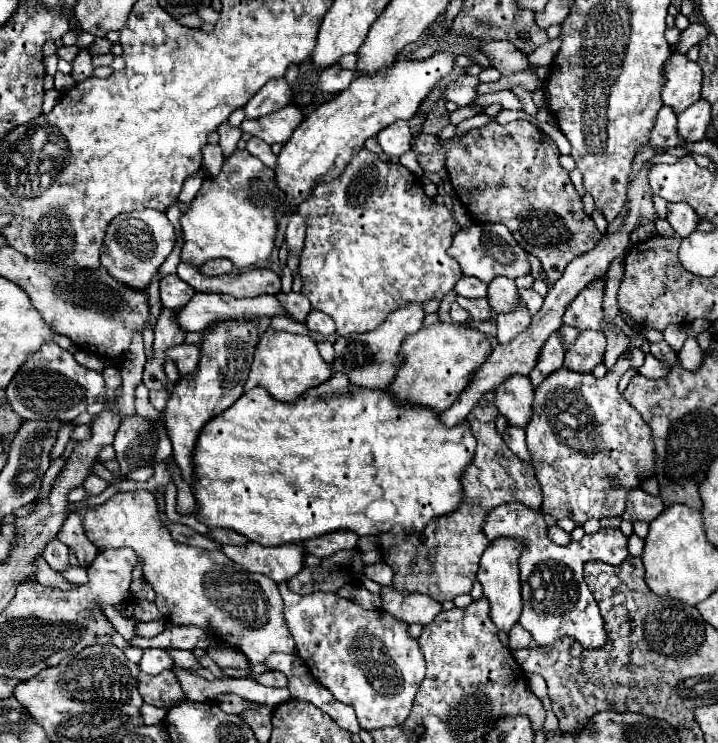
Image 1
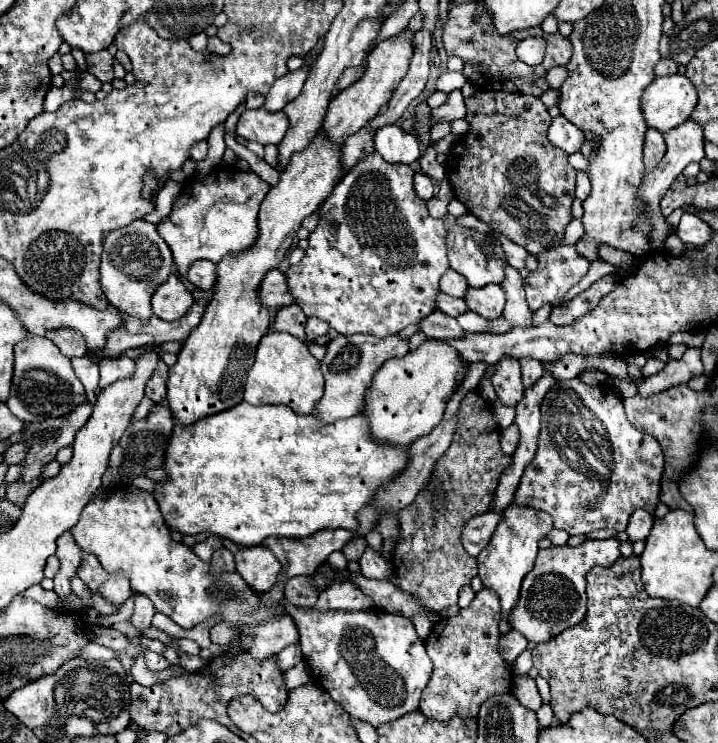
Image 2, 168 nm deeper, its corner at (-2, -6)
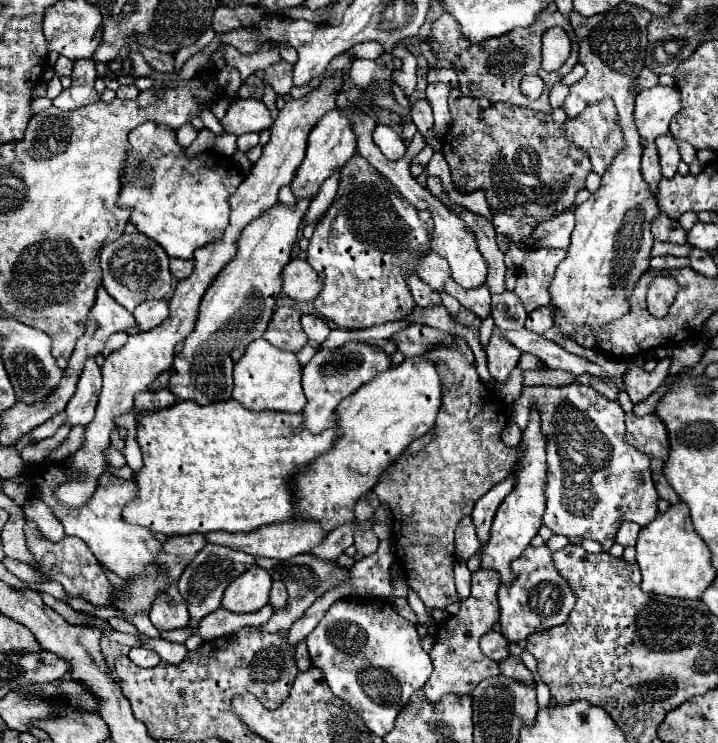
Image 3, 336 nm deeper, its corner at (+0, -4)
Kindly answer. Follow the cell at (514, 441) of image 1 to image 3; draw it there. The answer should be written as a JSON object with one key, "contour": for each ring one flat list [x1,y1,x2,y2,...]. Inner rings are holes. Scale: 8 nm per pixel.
{"contour":[[509,421,507,427,505,427,503,433,501,433,501,439,503,439,503,443,505,443,507,447,517,447,519,441,521,441,521,429,517,427,517,423]]}

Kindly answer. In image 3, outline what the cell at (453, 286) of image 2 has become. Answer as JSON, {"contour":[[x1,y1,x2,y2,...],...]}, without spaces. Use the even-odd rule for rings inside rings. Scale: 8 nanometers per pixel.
{"contour":[[431,251,425,255,425,259,421,259,421,271,417,271,417,275,437,293,443,293,445,281,451,277,451,269,449,263,445,263,445,259,441,259,437,253]]}

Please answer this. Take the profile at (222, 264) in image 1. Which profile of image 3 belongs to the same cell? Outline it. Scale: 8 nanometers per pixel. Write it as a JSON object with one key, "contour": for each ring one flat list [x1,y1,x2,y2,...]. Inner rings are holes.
{"contour":[[171,259,171,273,173,273,173,277,177,277,179,281,181,279,187,279,189,275,191,275,191,271,193,271,193,267,195,267,195,261,193,259]]}

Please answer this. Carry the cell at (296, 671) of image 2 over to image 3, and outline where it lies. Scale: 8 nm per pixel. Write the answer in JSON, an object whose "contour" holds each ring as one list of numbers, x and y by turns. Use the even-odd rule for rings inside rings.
{"contour":[[301,641,301,643,297,645,295,661,297,661,297,669,299,669,299,671,307,671,307,669,311,667,311,659,309,659,309,653,307,653,307,647,305,647,305,641]]}

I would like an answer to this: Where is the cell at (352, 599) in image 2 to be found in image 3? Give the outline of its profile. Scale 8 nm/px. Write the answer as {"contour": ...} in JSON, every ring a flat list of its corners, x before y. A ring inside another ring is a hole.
{"contour":[[185,627,185,629,173,629,173,631,167,631,167,633,161,633,163,639,167,641,173,641,173,643,185,643,191,635,199,635,197,627]]}

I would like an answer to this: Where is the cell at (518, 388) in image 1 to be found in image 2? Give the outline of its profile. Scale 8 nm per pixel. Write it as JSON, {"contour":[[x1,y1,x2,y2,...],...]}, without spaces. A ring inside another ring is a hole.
{"contour":[[501,357,495,365,495,371,491,375,491,383,497,391,497,397,505,405,517,405,523,397,523,383,521,383,521,369,519,359,513,357]]}

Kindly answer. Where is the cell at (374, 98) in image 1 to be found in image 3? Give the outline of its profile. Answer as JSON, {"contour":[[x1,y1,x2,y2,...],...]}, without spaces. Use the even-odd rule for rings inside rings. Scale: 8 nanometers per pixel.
{"contour":[[297,199,295,209,285,203,275,203,241,231,237,253,205,291,195,329,183,341,185,345,171,365,169,391,179,401,211,405,231,399,233,367,237,359,243,357,247,345,255,337,259,339,271,321,281,291,281,271,291,259,291,247,309,203,309,199]]}

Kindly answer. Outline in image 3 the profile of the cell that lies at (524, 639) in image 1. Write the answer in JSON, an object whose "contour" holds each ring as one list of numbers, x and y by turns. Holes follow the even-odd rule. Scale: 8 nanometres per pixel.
{"contour":[[489,631,481,639,481,651,485,651,485,655,489,655,489,659,493,659,493,661,507,659,509,645,511,645,511,641,503,633,497,633,497,631]]}

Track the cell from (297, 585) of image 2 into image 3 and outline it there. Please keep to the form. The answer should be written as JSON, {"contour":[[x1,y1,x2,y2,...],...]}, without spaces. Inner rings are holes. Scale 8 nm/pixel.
{"contour":[[273,581,271,595,269,595,269,605,271,605,273,609,283,609,283,607,287,607,287,599,289,599,289,595,287,595,285,583]]}

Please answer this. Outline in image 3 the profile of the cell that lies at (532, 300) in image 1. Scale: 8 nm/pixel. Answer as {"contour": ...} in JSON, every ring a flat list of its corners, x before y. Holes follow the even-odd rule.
{"contour":[[531,249,527,259,517,271,517,285,513,293,525,305,525,311,531,313,537,307,551,303,549,285,555,277,557,265,565,259,563,249]]}

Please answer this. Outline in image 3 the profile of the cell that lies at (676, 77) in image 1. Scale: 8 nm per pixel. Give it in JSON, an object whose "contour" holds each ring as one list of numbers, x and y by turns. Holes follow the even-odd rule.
{"contour":[[675,85,643,89,635,101,635,123,643,139,655,141,669,133,669,123,681,111,681,93]]}

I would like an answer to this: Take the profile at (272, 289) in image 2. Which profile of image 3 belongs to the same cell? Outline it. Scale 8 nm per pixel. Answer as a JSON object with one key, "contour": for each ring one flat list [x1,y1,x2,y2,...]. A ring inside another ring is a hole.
{"contour":[[293,259,283,269,281,293,293,301,313,301,321,291,321,275,309,267,307,261]]}

